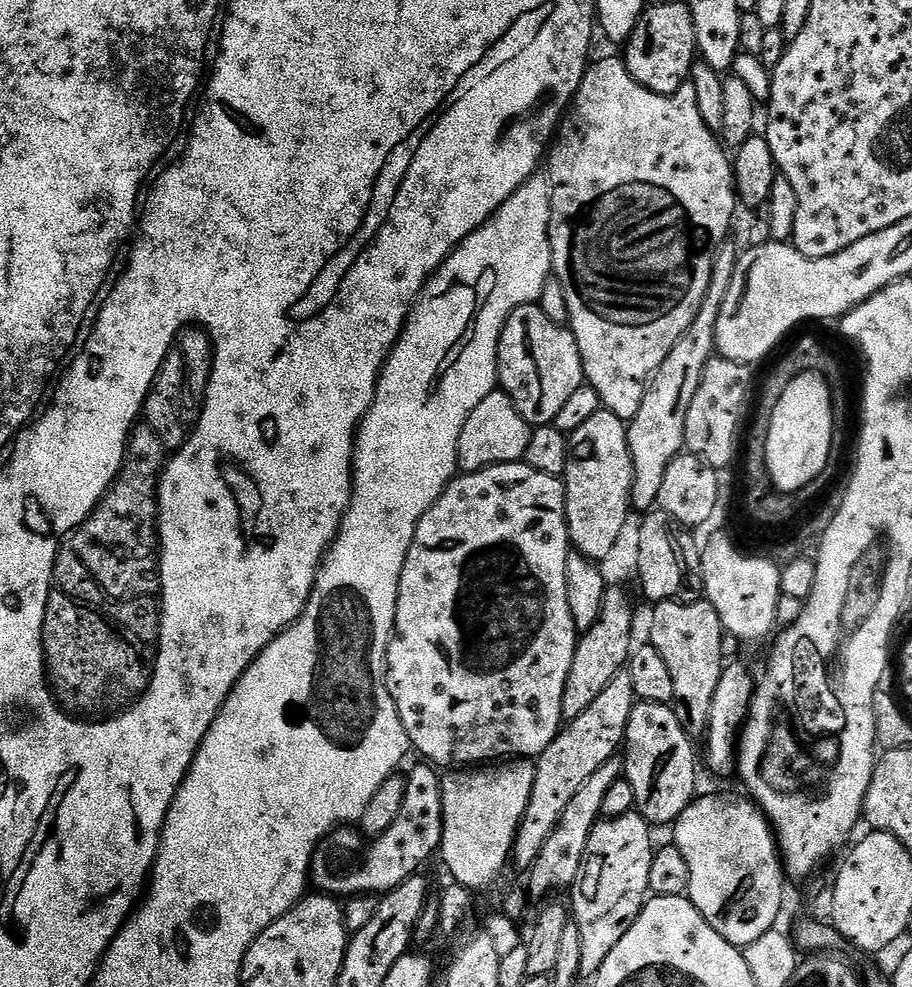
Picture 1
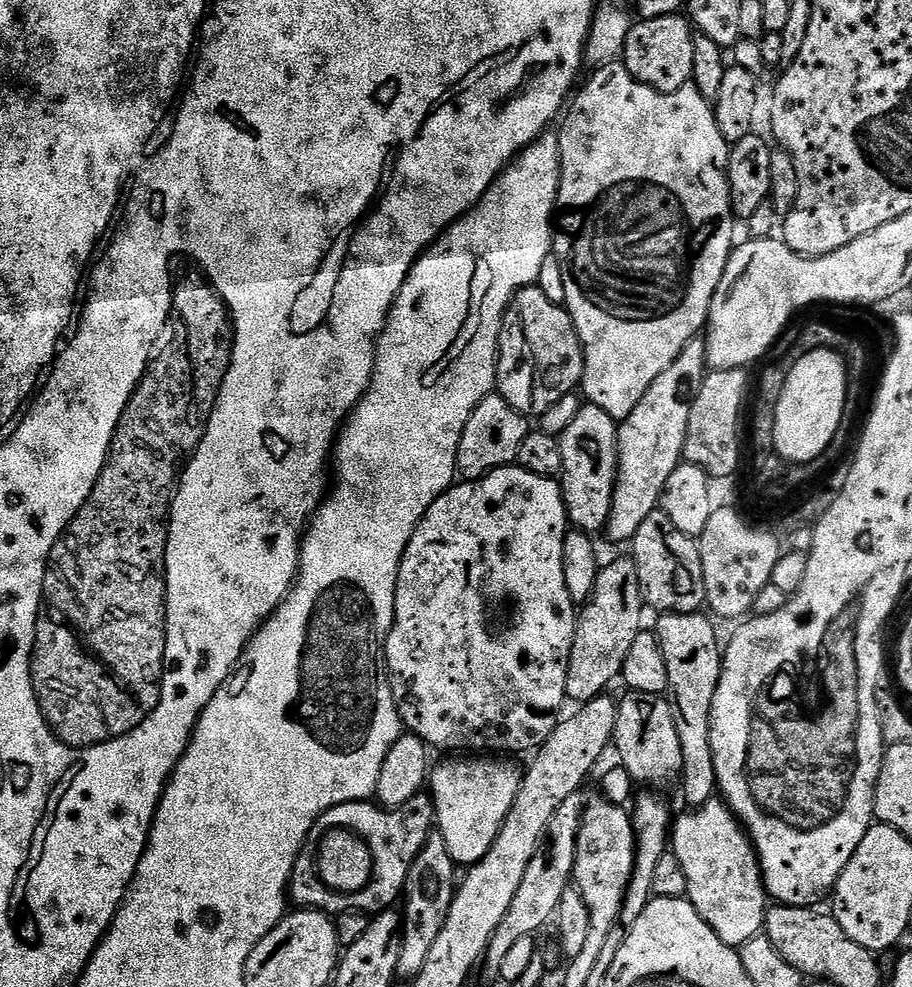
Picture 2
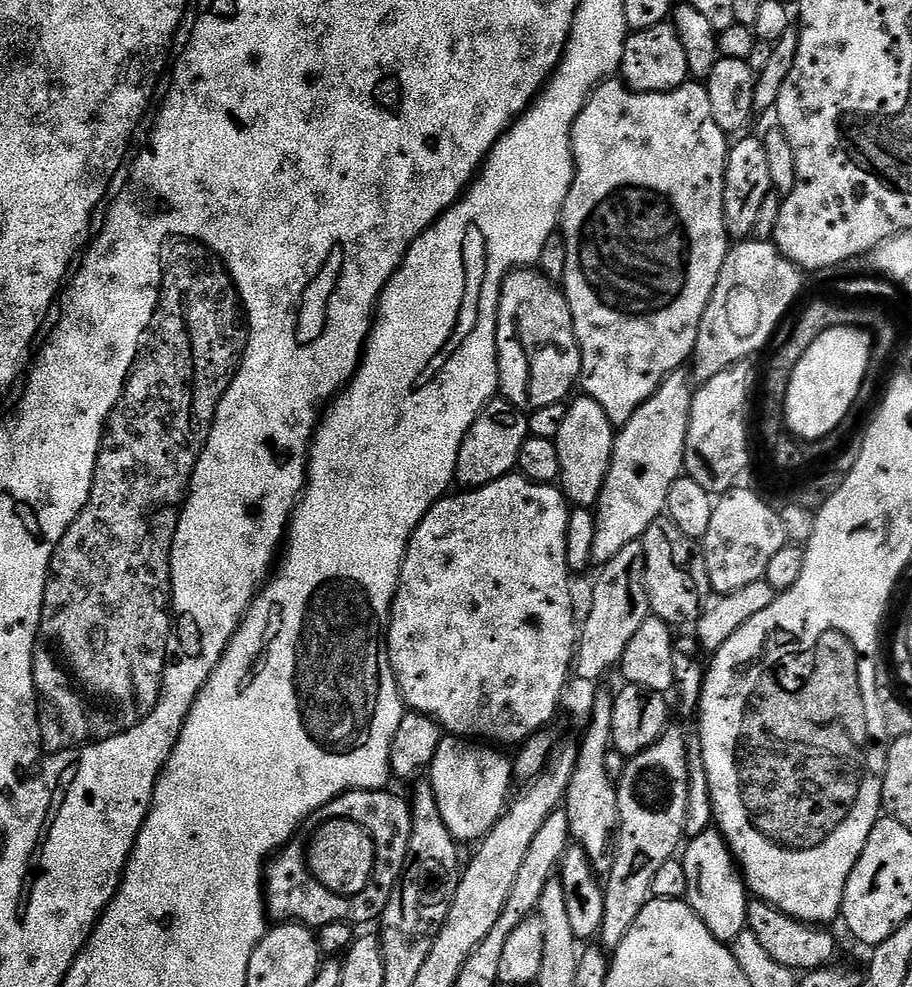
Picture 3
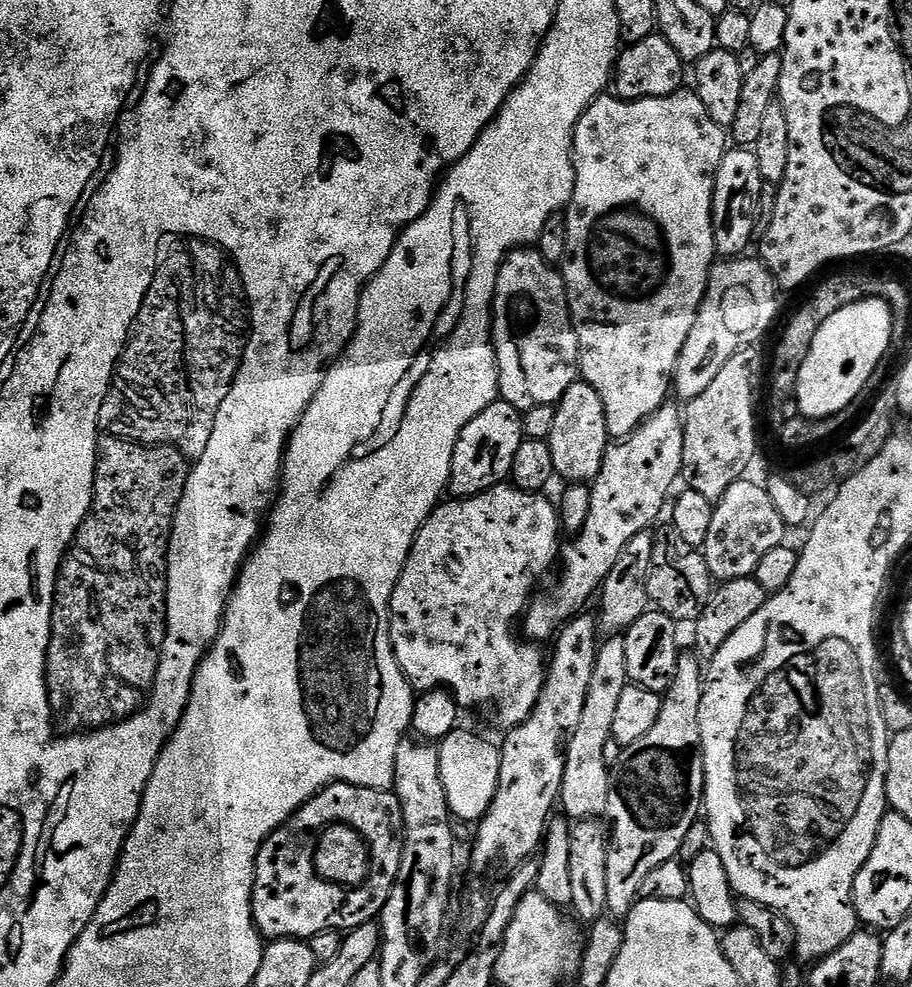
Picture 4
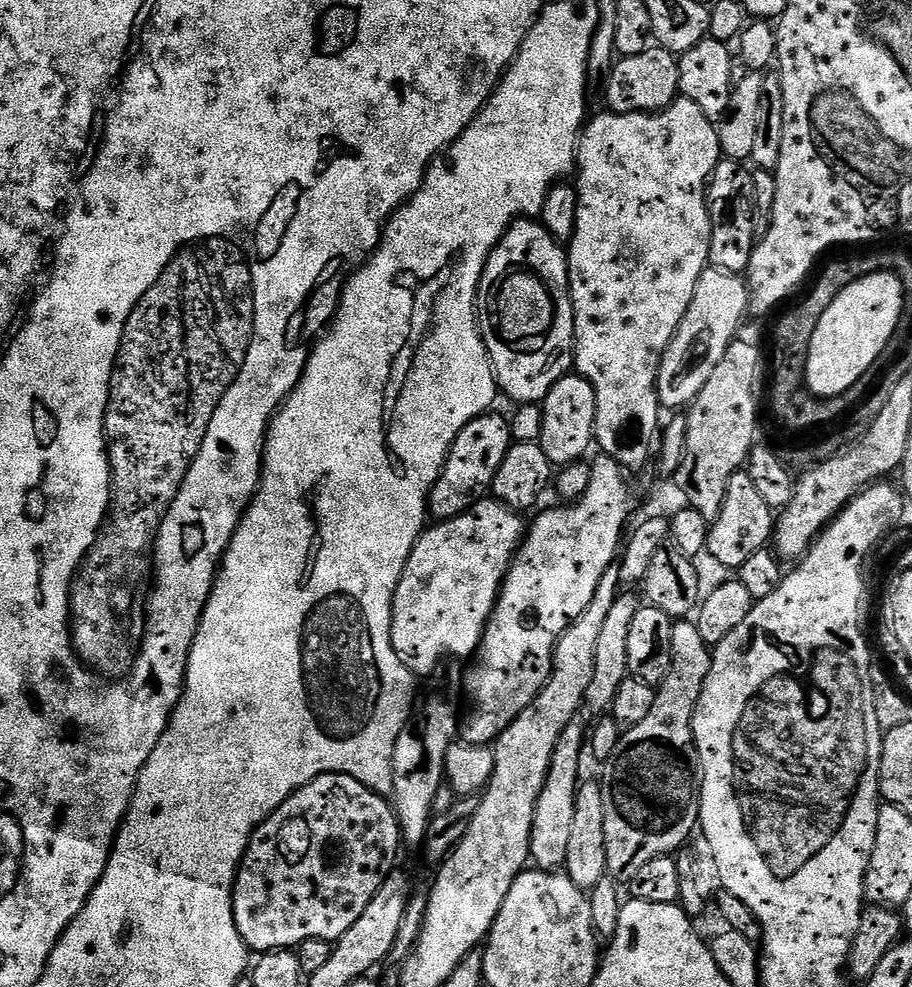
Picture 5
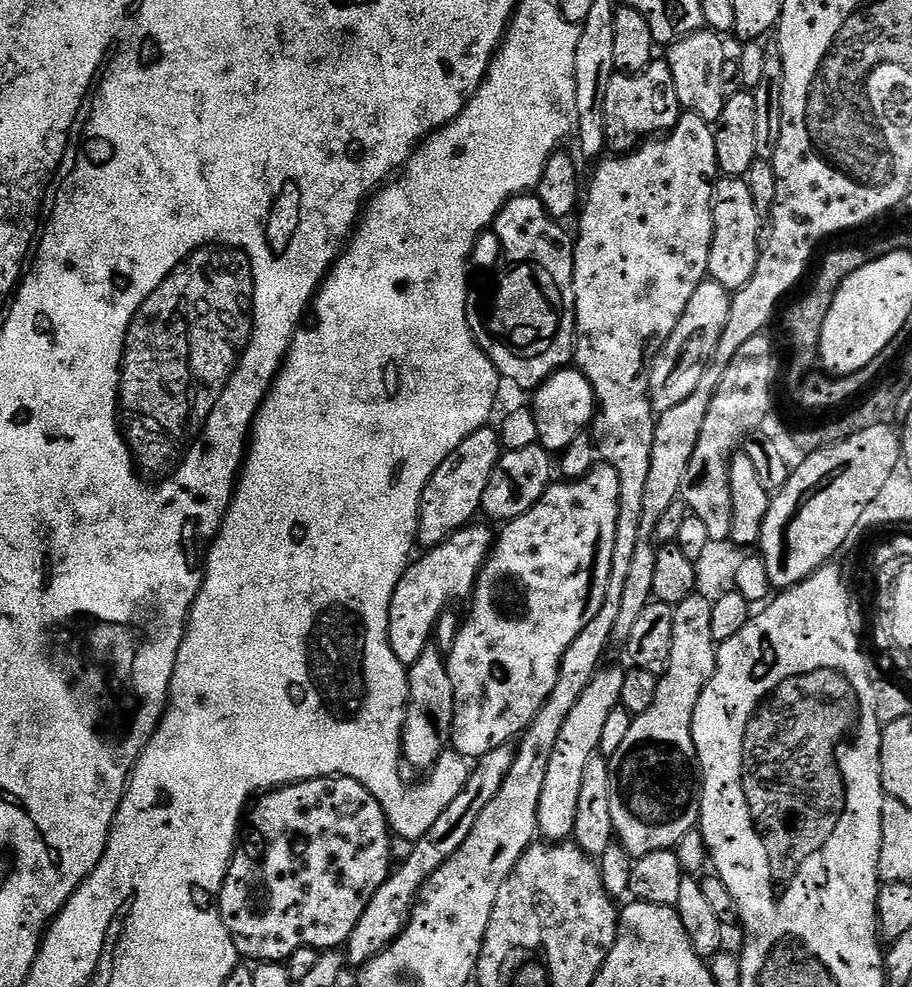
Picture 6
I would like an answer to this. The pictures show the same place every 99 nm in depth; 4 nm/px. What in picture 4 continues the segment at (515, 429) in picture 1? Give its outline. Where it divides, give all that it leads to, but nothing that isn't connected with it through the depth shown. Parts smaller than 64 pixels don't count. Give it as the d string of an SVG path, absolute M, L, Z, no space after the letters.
M497 398L493 404L486 406L486 410L482 410L482 414L478 414L478 418L474 418L474 422L466 422L458 434L454 462L450 462L448 492L456 498L477 496L495 484L505 483L512 475L514 454L518 454L518 446L525 438L521 409Z

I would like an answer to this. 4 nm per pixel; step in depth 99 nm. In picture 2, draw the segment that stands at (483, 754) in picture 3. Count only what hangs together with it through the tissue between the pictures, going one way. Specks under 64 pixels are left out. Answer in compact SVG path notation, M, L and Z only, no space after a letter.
M448 758L445 764L440 764L437 768L435 765L431 769L430 795L436 810L438 834L446 842L446 850L450 850L450 858L458 866L477 864L488 853L494 838L498 838L498 830L502 830L502 822L506 822L506 814L510 814L510 806L514 806L514 794L518 794L522 772L508 760L511 759Z

